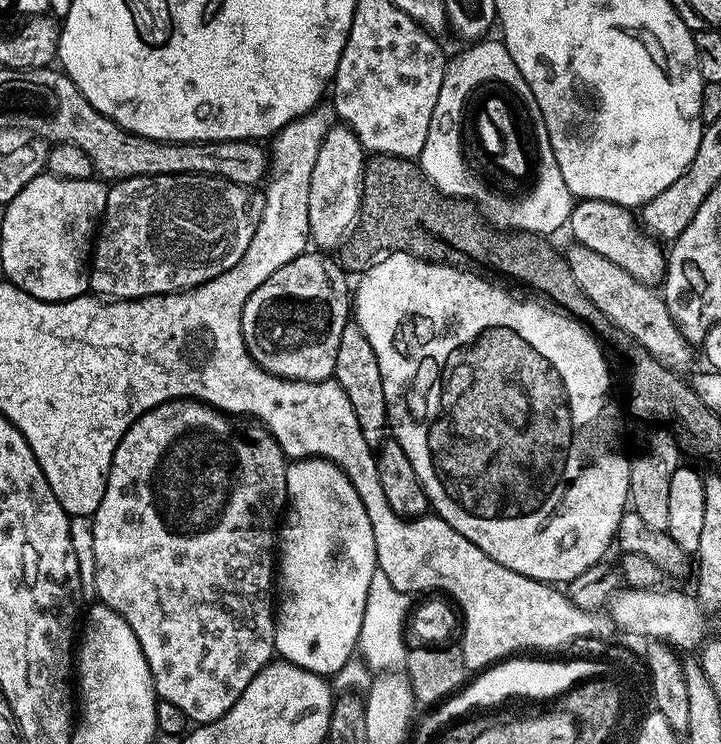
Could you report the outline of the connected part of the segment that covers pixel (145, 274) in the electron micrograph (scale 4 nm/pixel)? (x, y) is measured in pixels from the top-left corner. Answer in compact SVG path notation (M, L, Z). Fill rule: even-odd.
M178 174L177 176L135 176L117 180L109 187L106 210L98 228L98 235L94 240L88 270L88 287L101 298L137 300L143 296L164 296L167 292L184 292L188 288L196 288L200 284L205 284L210 278L218 278L218 274L230 270L230 266L234 266L238 262L238 258L242 258L242 254L246 254L246 246L250 246L250 238L254 238L254 230L258 230L263 205L263 195L255 187L235 184L217 176Z

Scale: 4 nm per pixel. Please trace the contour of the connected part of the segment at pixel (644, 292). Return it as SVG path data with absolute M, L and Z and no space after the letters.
M573 243L571 247L566 252L570 274L574 274L578 286L582 286L582 294L586 294L586 298L590 298L614 326L630 334L634 342L641 344L665 368L685 370L690 367L694 346L678 330L663 295L655 287L638 282L634 274L626 274L622 266L610 262L610 258L602 258L602 254L590 250L585 244Z

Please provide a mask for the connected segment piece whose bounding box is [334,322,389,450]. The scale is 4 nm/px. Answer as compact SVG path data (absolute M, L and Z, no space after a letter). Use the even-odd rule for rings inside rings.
M354 322L346 325L342 330L342 338L338 341L334 379L342 386L342 390L346 390L346 398L350 398L354 418L358 418L358 426L362 426L362 438L366 438L366 442L373 450L379 448L386 439L386 429L389 427L386 390L382 390L378 358L374 358L374 350L370 350L366 334L362 334L362 330Z

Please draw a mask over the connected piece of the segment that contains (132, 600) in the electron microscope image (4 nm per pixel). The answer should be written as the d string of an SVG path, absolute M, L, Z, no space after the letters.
M168 400L146 414L142 414L126 430L114 450L110 474L106 482L106 494L98 506L93 522L94 574L97 580L99 603L114 610L134 630L142 654L150 666L154 686L159 699L174 702L193 725L209 724L222 718L242 698L242 690L250 686L261 670L273 659L276 651L274 634L274 549L278 544L278 521L286 508L286 470L288 464L284 452L268 429L248 418L229 419L225 413L198 400Z

